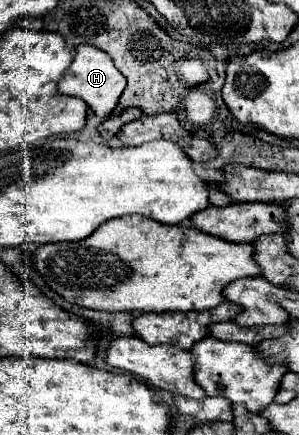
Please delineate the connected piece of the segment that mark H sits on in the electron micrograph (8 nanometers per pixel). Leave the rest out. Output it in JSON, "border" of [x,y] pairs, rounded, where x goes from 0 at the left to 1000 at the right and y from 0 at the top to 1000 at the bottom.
{"border":[[[271,103],[251,113],[244,145],[224,154],[211,182],[197,186],[197,209],[211,218],[244,218],[244,223],[278,228],[324,269],[358,274],[371,255],[385,251],[418,195],[425,195],[418,177],[391,163],[391,154],[378,149],[371,131],[351,117],[304,103]]]}

